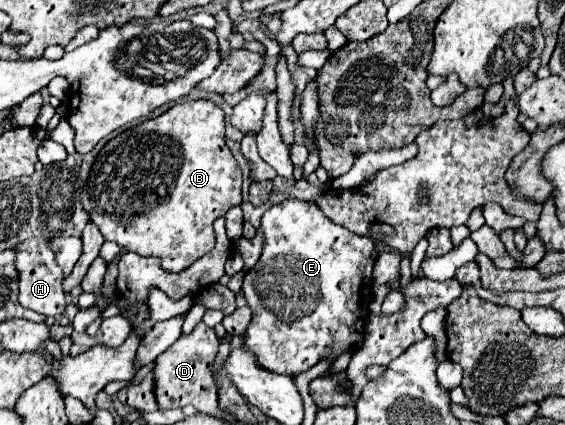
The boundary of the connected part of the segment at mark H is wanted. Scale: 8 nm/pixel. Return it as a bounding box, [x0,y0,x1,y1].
[17,238,67,318]

